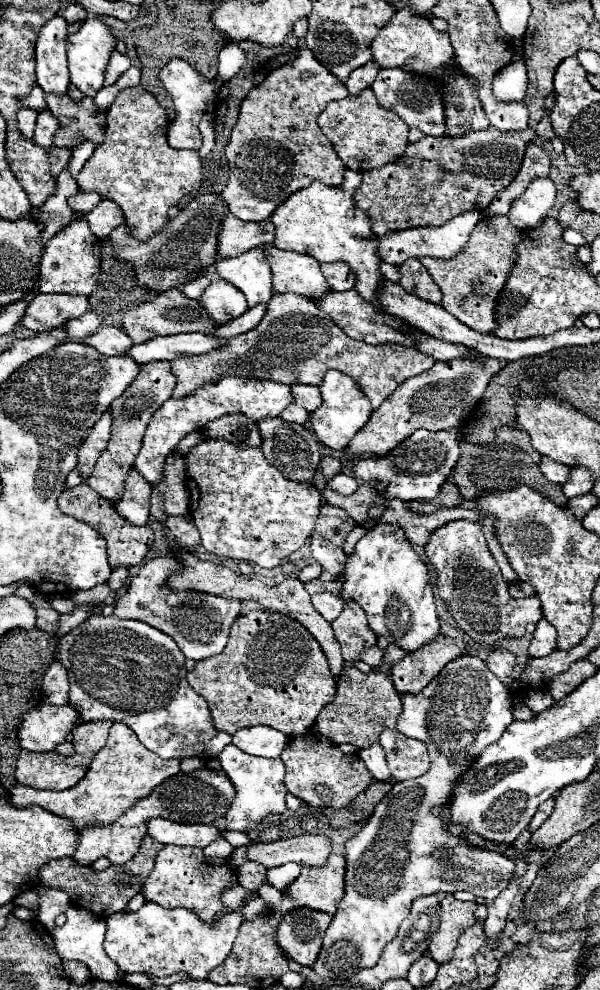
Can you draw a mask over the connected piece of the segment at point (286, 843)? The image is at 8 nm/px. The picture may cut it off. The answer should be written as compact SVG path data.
M302 834L296 838L282 838L276 842L252 842L246 848L246 858L260 862L262 866L282 866L286 862L298 862L308 866L320 866L330 854L330 840L320 834Z

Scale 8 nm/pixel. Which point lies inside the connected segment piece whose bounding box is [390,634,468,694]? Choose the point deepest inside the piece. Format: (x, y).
(415, 670)

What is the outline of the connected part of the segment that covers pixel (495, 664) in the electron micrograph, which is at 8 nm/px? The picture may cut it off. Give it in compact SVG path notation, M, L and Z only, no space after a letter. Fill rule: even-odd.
M472 520L448 522L448 526L442 526L432 532L430 542L426 544L424 550L436 572L438 596L448 606L452 618L474 642L492 648L492 652L488 654L488 668L500 678L500 682L506 688L516 692L518 680L510 676L516 666L516 656L504 650L502 644L506 640L524 636L528 622L536 624L544 618L540 598L530 596L530 598L514 600L508 594L508 584L504 582L500 568L486 546L480 522L472 522Z

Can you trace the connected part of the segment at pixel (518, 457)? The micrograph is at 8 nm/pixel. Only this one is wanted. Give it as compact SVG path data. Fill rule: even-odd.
M502 426L490 444L468 444L466 440L462 440L460 450L462 450L460 460L456 462L448 480L452 480L458 486L458 492L464 500L476 500L482 494L492 494L498 490L510 490L518 484L524 484L524 486L530 486L536 492L544 494L554 504L566 506L568 498L564 496L562 486L544 480L544 474L540 472L540 466L538 466L542 456L532 448L528 434L524 430L520 430L516 426ZM504 474L508 474L508 476L504 476Z

